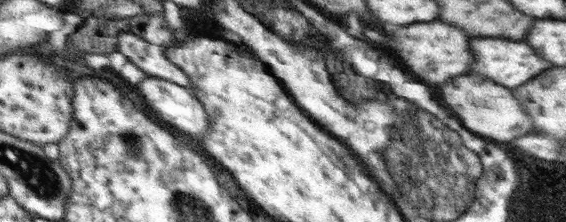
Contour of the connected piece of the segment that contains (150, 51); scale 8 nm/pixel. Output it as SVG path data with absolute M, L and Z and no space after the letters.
M133 33L117 35L117 48L148 76L170 81L192 91L191 80L177 64L165 56L165 48Z

